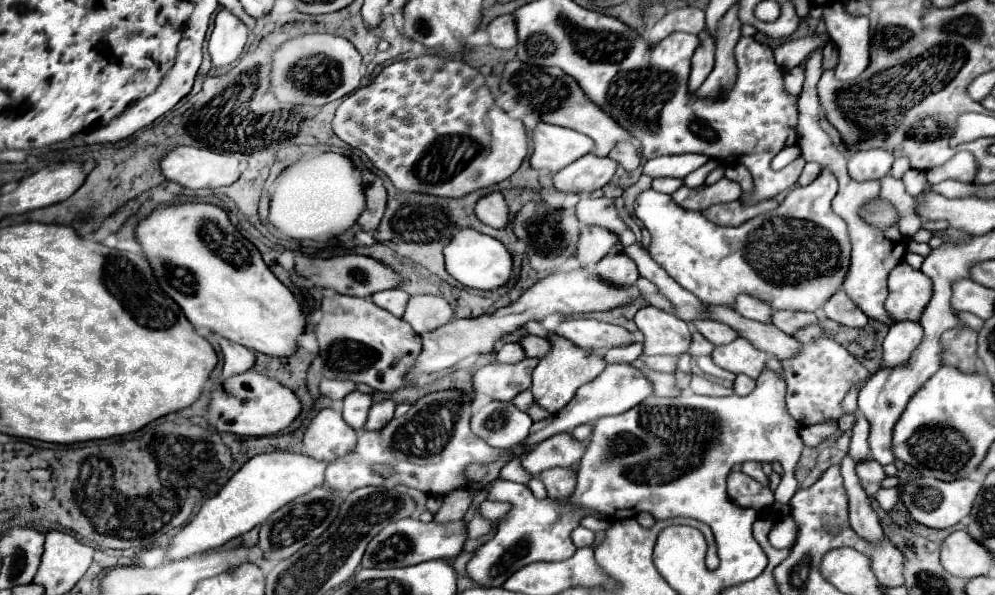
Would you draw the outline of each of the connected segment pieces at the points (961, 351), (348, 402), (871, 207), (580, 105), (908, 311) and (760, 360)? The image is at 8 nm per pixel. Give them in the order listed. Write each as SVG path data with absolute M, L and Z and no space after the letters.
M955 328L955 330L949 330L943 334L943 364L951 364L963 372L975 372L977 366L979 366L979 358L975 354L977 350L977 334L971 330L971 328Z
M351 392L343 402L341 402L341 410L343 410L343 418L345 422L355 428L361 430L363 424L367 422L367 412L373 404L373 398L363 394L363 392Z
M877 198L877 200L869 202L867 206L863 206L861 216L869 224L875 224L877 228L887 228L887 226L899 222L899 216L897 216L895 208L887 200L883 200L883 198Z
M513 58L503 68L499 88L501 88L501 92L505 92L505 94L513 96L517 102L521 102L525 112L535 114L541 122L565 126L565 128L571 128L571 130L577 130L577 132L589 136L595 142L595 150L593 150L595 156L603 158L611 152L611 148L619 140L631 140L631 136L627 136L625 130L615 120L611 120L609 114L605 114L599 106L595 106L583 94L579 84L571 76L567 76L561 68L535 66L535 64L527 64L527 62Z
M905 260L899 262L889 274L889 298L885 302L893 322L921 318L923 308L933 296L931 278L919 270L913 270Z
M737 338L731 344L717 346L713 352L713 362L719 368L729 370L733 374L747 374L749 378L757 378L761 374L761 370L765 368L765 360L767 354L759 352L745 338Z

